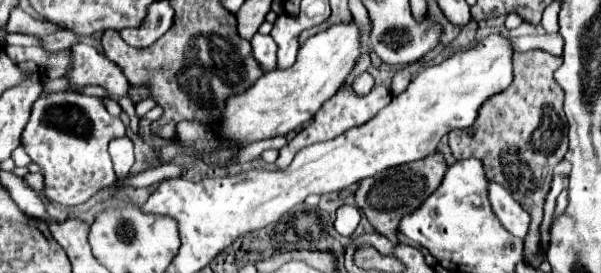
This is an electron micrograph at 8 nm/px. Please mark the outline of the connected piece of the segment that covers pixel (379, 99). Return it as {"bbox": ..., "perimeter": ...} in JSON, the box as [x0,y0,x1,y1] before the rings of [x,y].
{"bbox":[276,86,392,170],"perimeter":[[[374,86],[372,92],[366,94],[366,96],[356,96],[356,94],[352,92],[352,88],[340,88],[326,104],[322,104],[322,108],[320,108],[320,112],[316,112],[314,120],[312,120],[302,132],[298,132],[298,134],[294,136],[294,140],[290,140],[288,146],[284,146],[284,148],[280,150],[280,156],[278,156],[278,160],[276,160],[276,166],[278,166],[280,170],[284,170],[284,168],[290,166],[292,158],[294,158],[304,146],[310,146],[310,144],[316,144],[316,142],[324,142],[324,140],[332,140],[332,138],[340,136],[342,132],[346,132],[346,130],[350,130],[350,128],[354,128],[354,126],[362,126],[364,122],[368,122],[370,118],[374,118],[390,100],[392,100],[392,94],[390,94],[384,86]]]}

